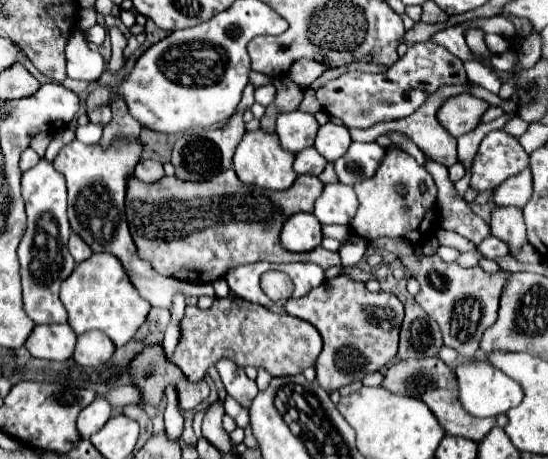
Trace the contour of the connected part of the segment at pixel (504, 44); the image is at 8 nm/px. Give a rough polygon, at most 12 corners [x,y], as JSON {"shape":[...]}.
{"shape":[[485,35],[491,53],[503,53],[511,41],[501,35]]}

